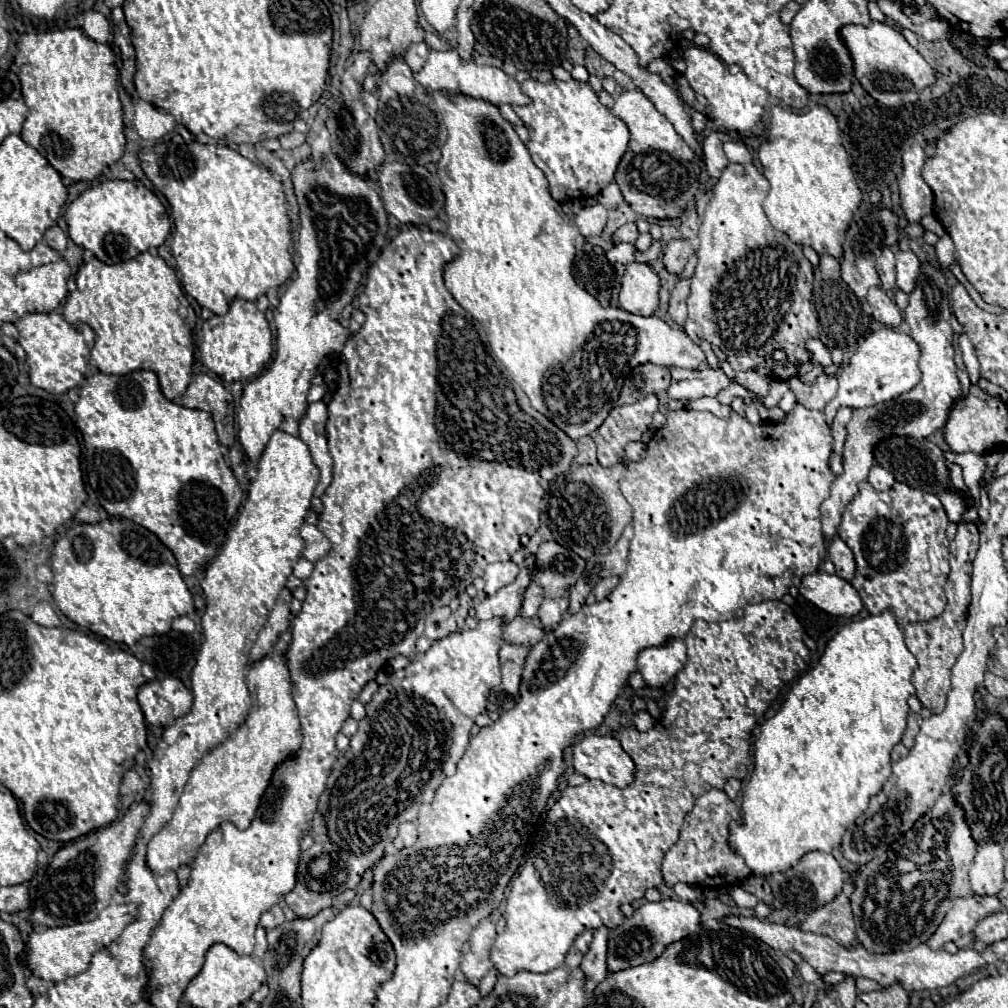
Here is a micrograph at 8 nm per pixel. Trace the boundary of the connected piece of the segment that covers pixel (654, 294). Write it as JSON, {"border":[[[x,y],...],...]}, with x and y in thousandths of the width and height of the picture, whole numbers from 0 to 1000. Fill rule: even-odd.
{"border":[[[627,260],[621,264],[613,302],[617,308],[635,313],[647,313],[653,308],[655,278],[643,262]]]}

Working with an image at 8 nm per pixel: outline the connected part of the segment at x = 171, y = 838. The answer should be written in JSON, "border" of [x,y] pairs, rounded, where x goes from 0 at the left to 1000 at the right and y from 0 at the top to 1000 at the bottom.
{"border":[[[282,627],[272,647],[250,659],[244,671],[244,681],[250,692],[250,702],[244,710],[244,716],[234,722],[228,732],[224,732],[220,738],[216,738],[196,754],[194,762],[188,766],[171,812],[147,835],[145,859],[153,867],[163,869],[177,863],[179,859],[188,857],[196,841],[202,837],[208,821],[214,821],[220,815],[230,815],[236,821],[246,821],[252,806],[256,804],[260,786],[268,776],[272,758],[276,758],[276,754],[280,754],[284,746],[292,746],[292,742],[296,742],[296,738],[300,736],[296,704],[288,687],[286,663],[280,655],[286,637],[288,627]]]}

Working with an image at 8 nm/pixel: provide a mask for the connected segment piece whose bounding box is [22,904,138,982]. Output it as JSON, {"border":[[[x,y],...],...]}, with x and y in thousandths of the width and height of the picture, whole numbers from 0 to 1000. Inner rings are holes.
{"border":[[[111,897],[91,915],[79,915],[73,919],[46,921],[40,925],[32,925],[28,933],[28,940],[22,946],[22,952],[34,968],[44,972],[60,974],[69,968],[77,968],[89,958],[93,944],[109,938],[119,931],[121,923],[135,913],[135,905],[137,905],[135,897]]]}

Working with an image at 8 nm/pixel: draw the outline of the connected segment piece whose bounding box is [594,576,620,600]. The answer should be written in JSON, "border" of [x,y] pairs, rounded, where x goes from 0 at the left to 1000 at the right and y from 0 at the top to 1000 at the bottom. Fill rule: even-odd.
{"border":[[[605,571],[605,573],[599,573],[599,575],[595,575],[593,579],[591,579],[591,583],[589,583],[589,591],[591,591],[591,595],[599,595],[605,587],[607,587],[607,583],[613,579],[613,571]]]}

